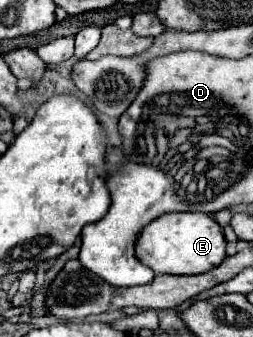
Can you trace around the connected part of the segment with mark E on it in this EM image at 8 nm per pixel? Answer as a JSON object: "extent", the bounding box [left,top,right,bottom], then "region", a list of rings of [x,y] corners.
{"extent":[136,213,226,275],"region":[[[164,213],[154,219],[136,235],[136,257],[140,263],[148,265],[154,273],[168,275],[198,275],[220,265],[226,257],[226,241],[220,225],[206,213]]]}

